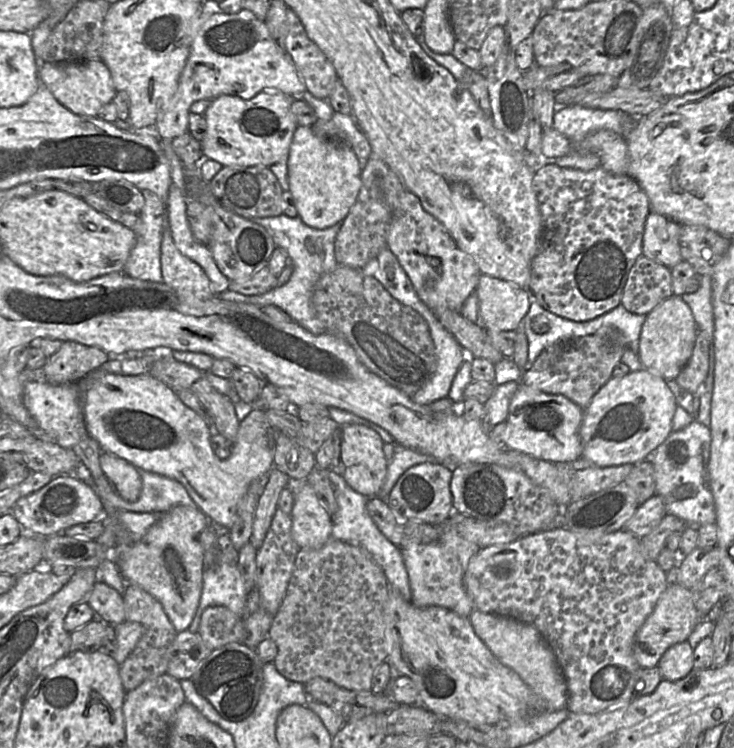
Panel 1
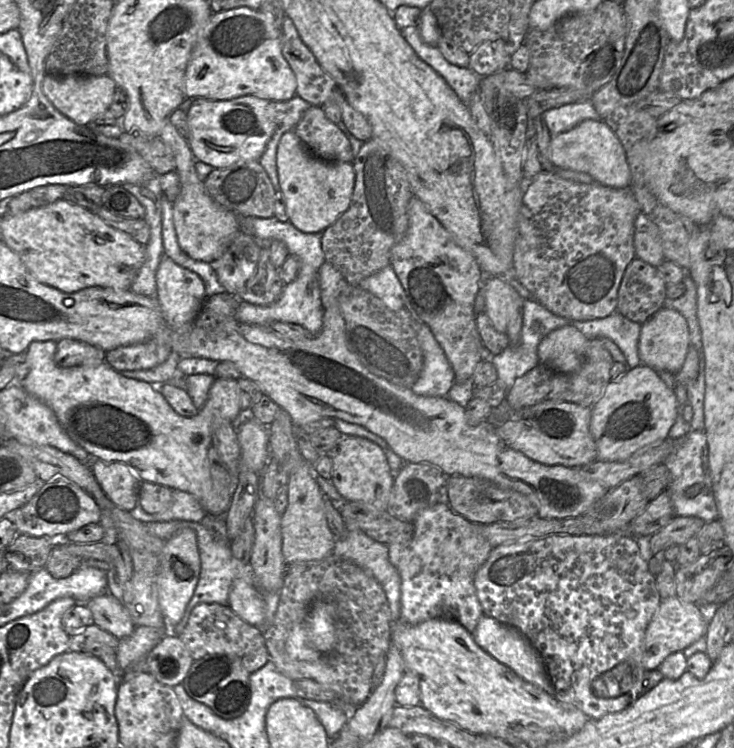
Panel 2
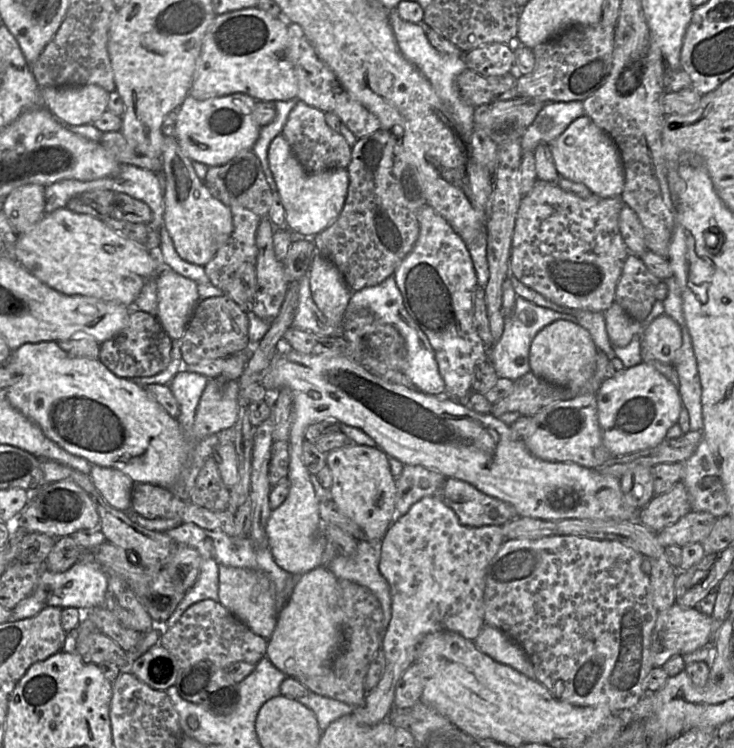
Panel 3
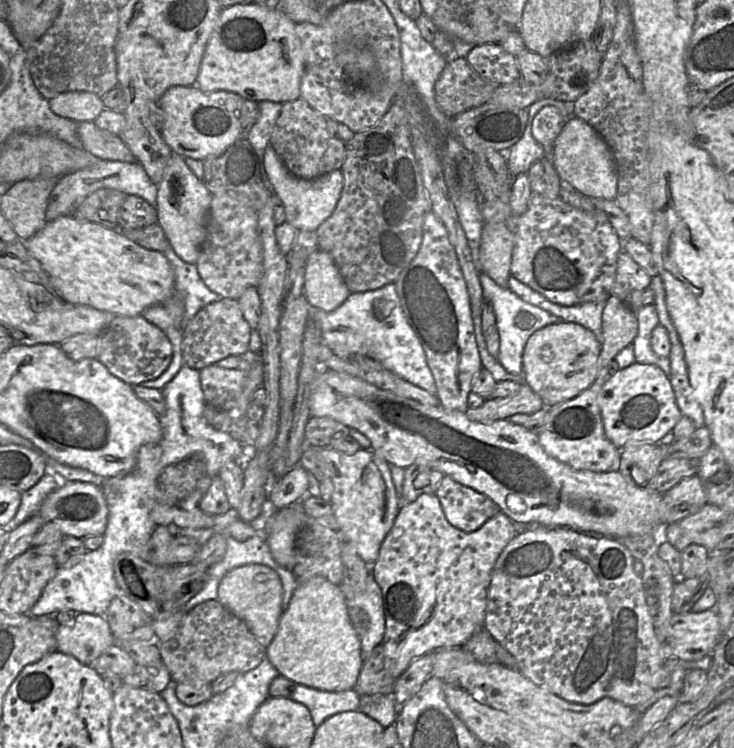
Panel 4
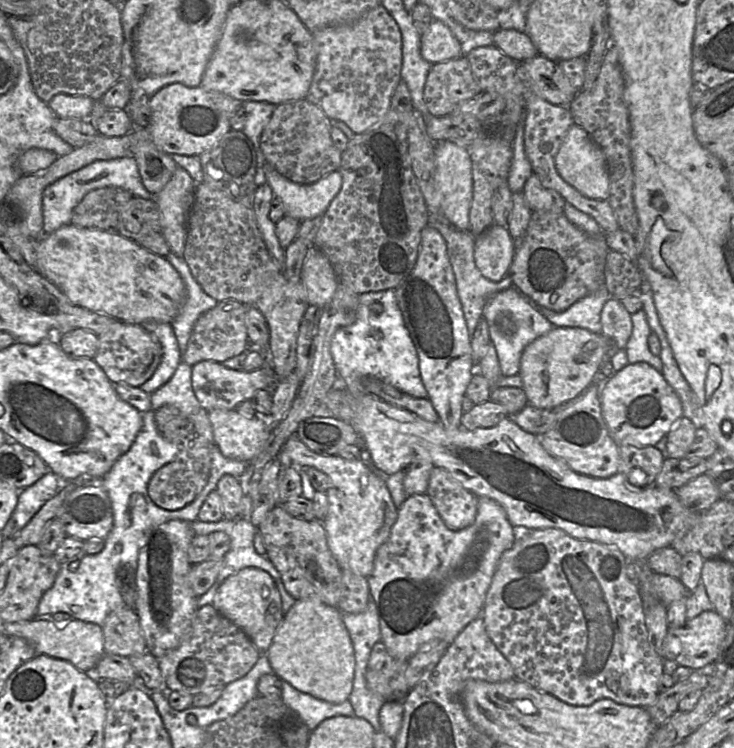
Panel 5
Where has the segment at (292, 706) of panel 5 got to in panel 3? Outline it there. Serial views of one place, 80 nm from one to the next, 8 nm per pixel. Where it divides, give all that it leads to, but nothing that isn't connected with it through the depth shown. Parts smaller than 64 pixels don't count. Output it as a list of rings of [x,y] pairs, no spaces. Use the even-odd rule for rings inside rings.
[[[310,691],[305,696],[301,696],[296,700],[314,712],[322,732],[333,721],[344,715],[352,714],[355,709],[355,707],[344,702],[320,696]]]

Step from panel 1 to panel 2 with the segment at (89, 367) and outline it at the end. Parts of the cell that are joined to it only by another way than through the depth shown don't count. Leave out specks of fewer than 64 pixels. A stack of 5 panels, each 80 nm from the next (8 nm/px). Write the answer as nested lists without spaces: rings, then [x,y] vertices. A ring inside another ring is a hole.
[[[65,338],[57,342],[55,363],[64,368],[97,366],[105,363],[102,349],[75,339]]]

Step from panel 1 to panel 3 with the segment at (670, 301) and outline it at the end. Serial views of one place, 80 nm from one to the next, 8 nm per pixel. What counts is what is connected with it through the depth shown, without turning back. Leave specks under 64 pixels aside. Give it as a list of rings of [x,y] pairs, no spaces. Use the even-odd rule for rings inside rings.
[[[664,313],[643,328],[641,349],[643,362],[657,360],[673,365],[681,345],[681,327]]]

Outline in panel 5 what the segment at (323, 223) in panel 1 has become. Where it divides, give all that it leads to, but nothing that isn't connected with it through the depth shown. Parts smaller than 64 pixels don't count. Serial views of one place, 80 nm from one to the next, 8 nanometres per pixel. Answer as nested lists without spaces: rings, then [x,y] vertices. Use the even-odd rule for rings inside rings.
[[[266,161],[264,171],[273,195],[282,200],[285,215],[300,222],[323,215],[342,185],[342,174],[338,170],[311,184],[292,182]]]

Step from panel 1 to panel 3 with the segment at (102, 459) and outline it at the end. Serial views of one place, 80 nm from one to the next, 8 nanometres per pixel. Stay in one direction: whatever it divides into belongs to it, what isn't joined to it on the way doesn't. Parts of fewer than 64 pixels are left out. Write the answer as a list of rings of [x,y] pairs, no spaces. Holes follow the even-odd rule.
[[[92,465],[89,475],[109,505],[121,511],[131,510],[136,483],[128,475],[120,470],[99,465]]]

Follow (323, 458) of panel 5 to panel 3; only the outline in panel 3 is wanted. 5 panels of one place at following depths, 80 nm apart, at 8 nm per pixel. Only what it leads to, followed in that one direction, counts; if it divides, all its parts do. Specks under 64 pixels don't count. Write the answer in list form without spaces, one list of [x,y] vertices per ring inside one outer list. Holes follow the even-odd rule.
[[[353,443],[327,453],[326,465],[332,474],[331,500],[362,529],[365,541],[380,543],[396,518],[395,478],[387,454],[379,447]]]

